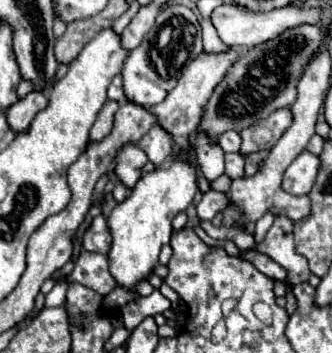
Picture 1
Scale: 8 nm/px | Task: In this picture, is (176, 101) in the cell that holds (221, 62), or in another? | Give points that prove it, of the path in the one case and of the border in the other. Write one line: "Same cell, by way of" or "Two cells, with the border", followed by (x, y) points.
Same cell, by way of (192, 101)

